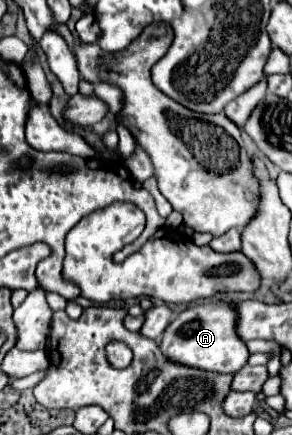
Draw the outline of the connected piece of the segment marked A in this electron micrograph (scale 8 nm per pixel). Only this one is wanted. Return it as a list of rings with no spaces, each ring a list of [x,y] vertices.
[[[227,302],[187,308],[175,320],[169,322],[159,342],[159,348],[165,354],[165,358],[177,364],[193,366],[193,368],[209,370],[217,374],[235,374],[247,364],[247,358],[249,358],[249,350],[245,342],[235,332],[235,320],[237,318],[235,318],[233,306],[229,306]]]

